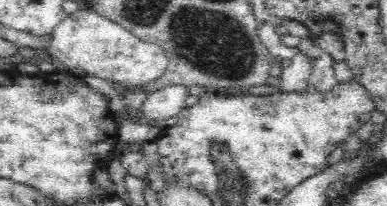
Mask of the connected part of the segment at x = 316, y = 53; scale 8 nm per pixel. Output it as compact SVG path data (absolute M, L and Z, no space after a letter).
M301 43L298 48L310 59L312 70L310 70L309 82L312 82L318 90L332 90L339 82L335 75L334 59L320 47Z

